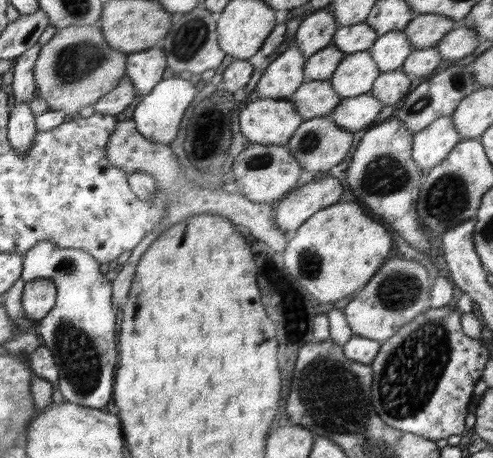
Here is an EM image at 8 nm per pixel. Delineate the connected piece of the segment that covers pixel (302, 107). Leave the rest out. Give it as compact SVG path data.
M330 79L306 80L296 93L286 99L294 102L305 121L331 114L341 100L337 91L333 90Z

